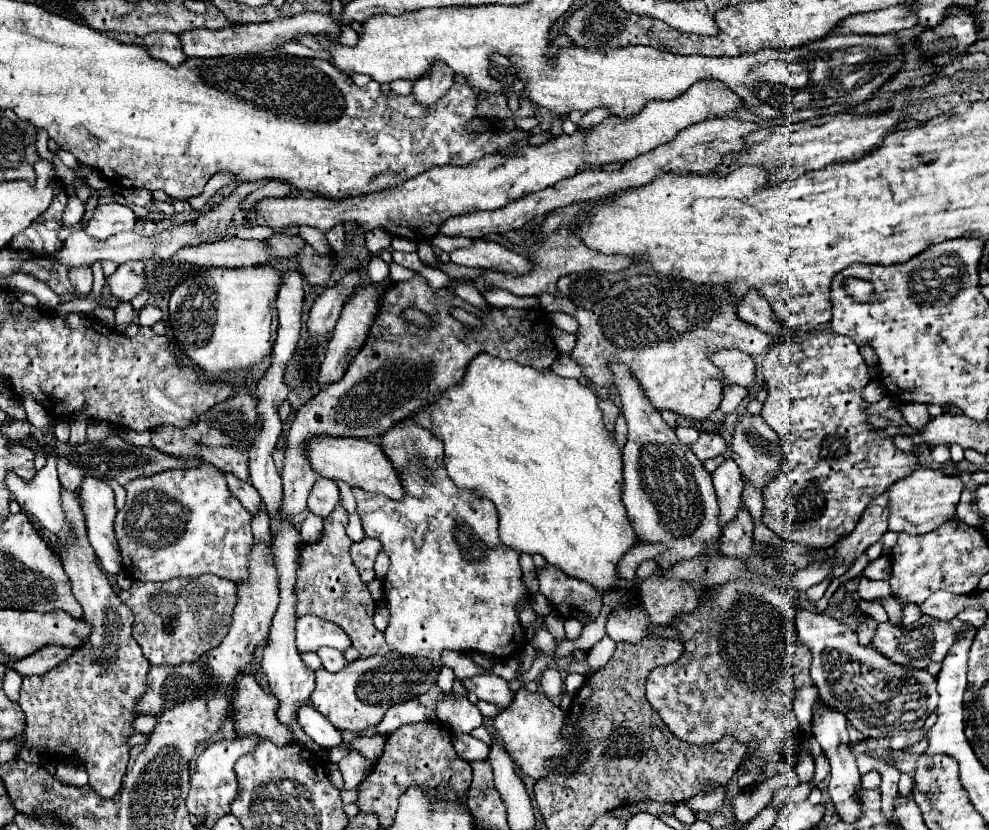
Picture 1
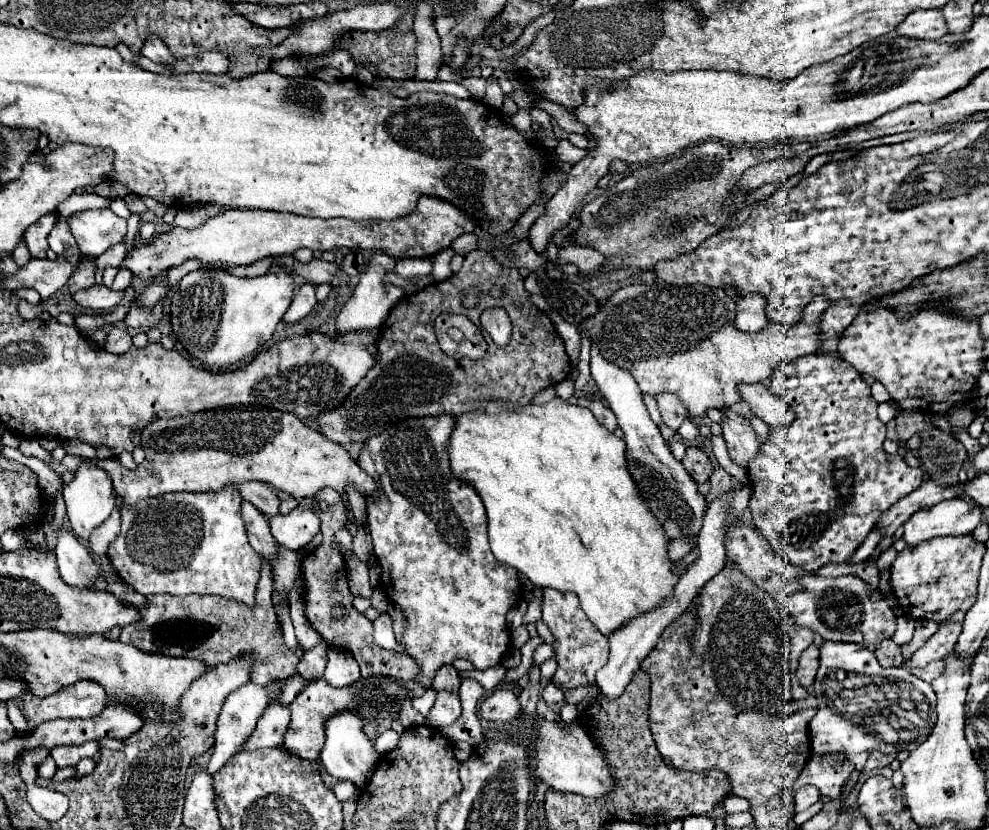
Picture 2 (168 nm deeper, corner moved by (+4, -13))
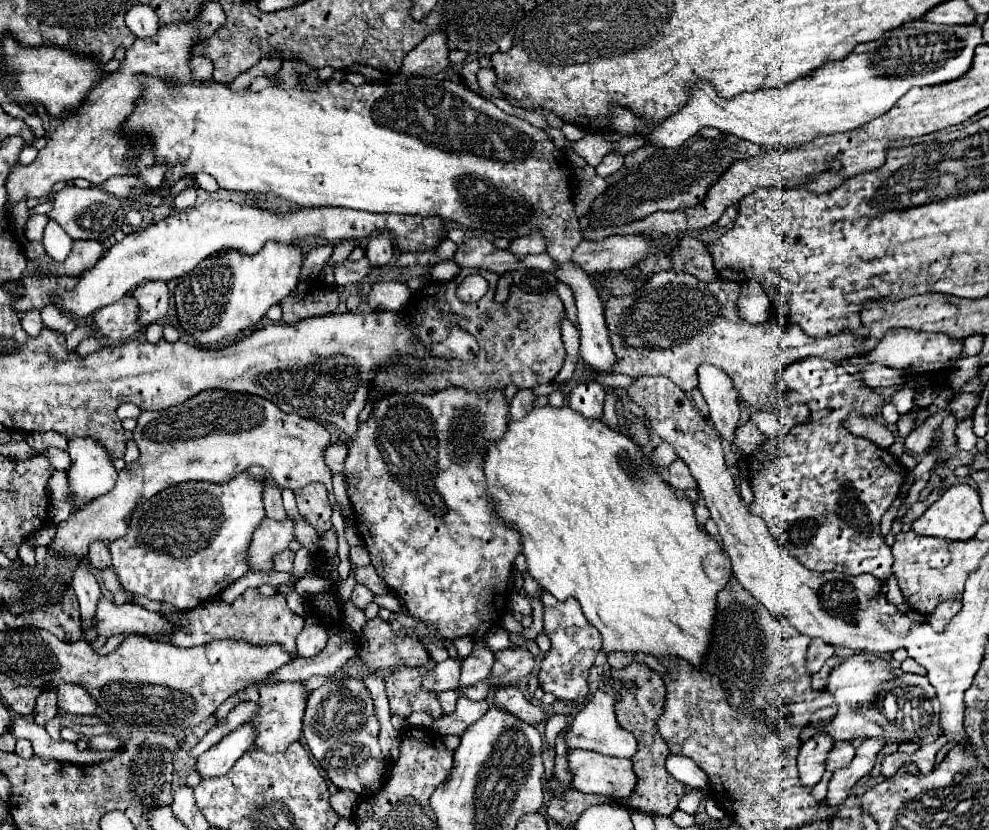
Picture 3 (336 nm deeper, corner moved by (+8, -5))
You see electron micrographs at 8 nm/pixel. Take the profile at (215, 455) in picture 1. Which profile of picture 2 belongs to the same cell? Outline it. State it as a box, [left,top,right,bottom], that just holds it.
[234,481,278,517]

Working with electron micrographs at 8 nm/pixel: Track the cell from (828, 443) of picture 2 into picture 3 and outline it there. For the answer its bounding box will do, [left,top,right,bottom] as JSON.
[748,357,906,581]

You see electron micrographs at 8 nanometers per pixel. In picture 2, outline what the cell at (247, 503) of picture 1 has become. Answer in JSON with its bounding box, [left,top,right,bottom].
[240,501,276,561]

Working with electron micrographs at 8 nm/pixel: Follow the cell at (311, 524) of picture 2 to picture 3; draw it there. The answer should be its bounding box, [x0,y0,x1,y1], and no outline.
[248,517,294,573]

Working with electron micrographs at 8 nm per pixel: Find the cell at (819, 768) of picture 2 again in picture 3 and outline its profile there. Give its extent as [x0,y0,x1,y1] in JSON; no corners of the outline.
[826,741,856,771]

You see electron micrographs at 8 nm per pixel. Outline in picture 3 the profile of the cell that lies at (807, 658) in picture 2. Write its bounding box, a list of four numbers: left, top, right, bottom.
[808,639,834,673]

